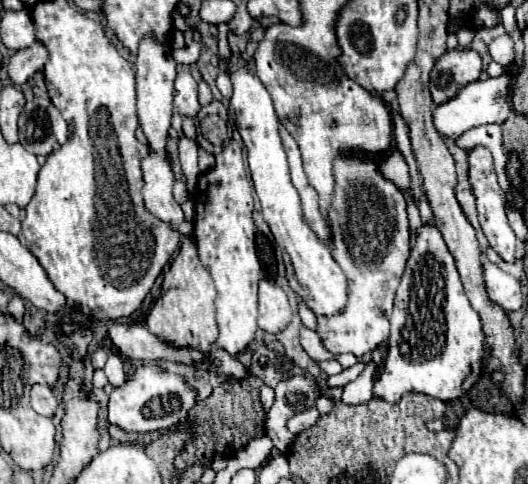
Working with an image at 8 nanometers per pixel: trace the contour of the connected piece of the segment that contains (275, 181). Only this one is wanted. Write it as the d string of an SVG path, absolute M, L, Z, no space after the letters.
M245 66L231 72L231 84L233 84L233 96L229 110L247 148L249 170L255 182L257 196L261 200L265 222L269 224L275 242L283 250L289 286L293 288L295 294L299 294L305 300L307 308L313 310L313 314L327 314L327 316L335 314L343 310L347 302L347 282L339 264L329 254L327 246L317 240L317 236L311 232L311 228L305 224L301 216L301 202L289 178L287 156L281 146L277 130L277 114L273 110L271 96L263 86L263 82L255 74L251 74L249 68Z

